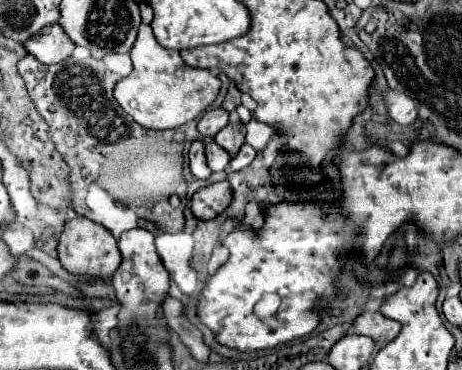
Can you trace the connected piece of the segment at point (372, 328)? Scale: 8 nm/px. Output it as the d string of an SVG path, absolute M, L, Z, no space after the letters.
M363 312L355 318L353 326L355 326L355 334L373 338L377 348L387 346L393 338L397 338L397 334L401 330L399 322L385 318L381 312Z

